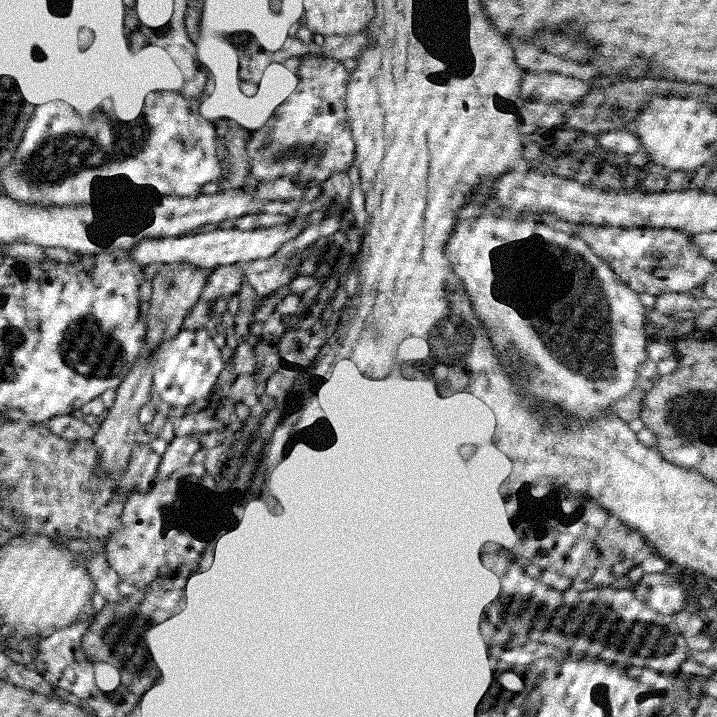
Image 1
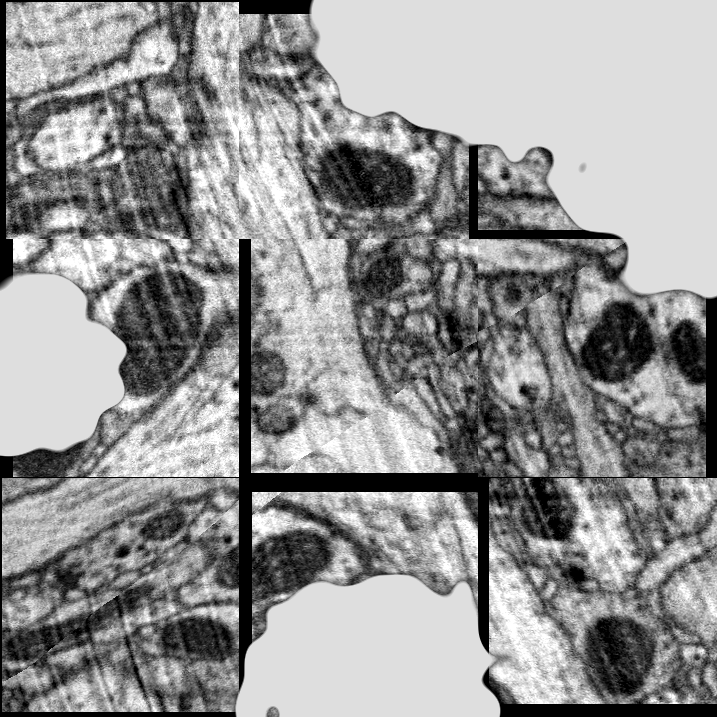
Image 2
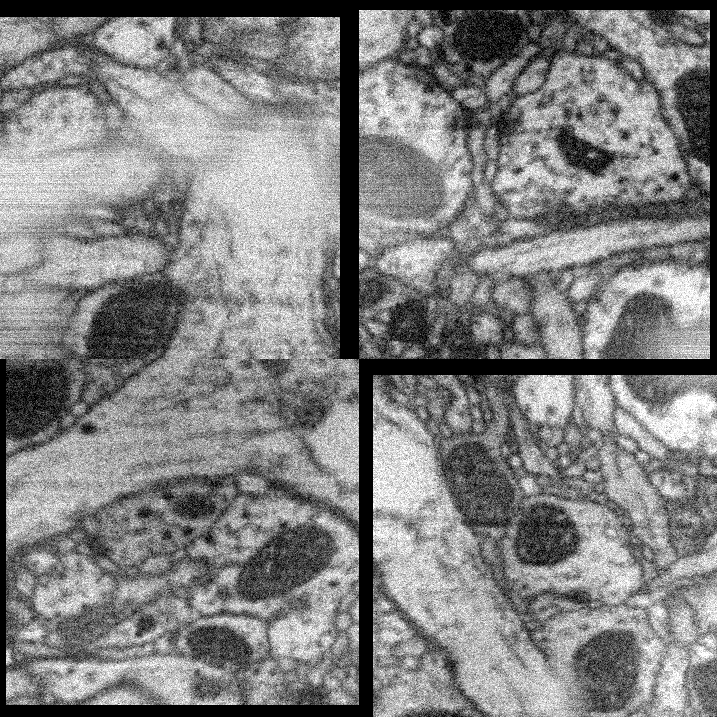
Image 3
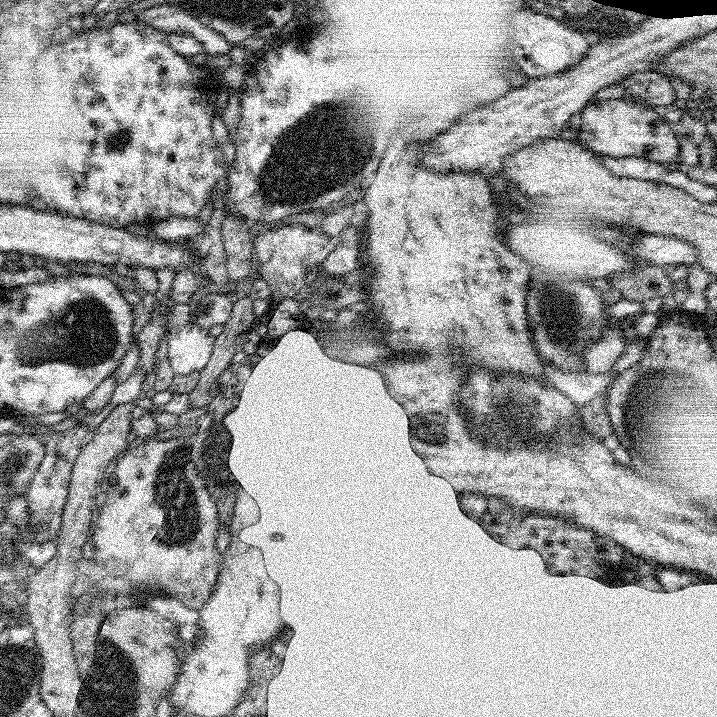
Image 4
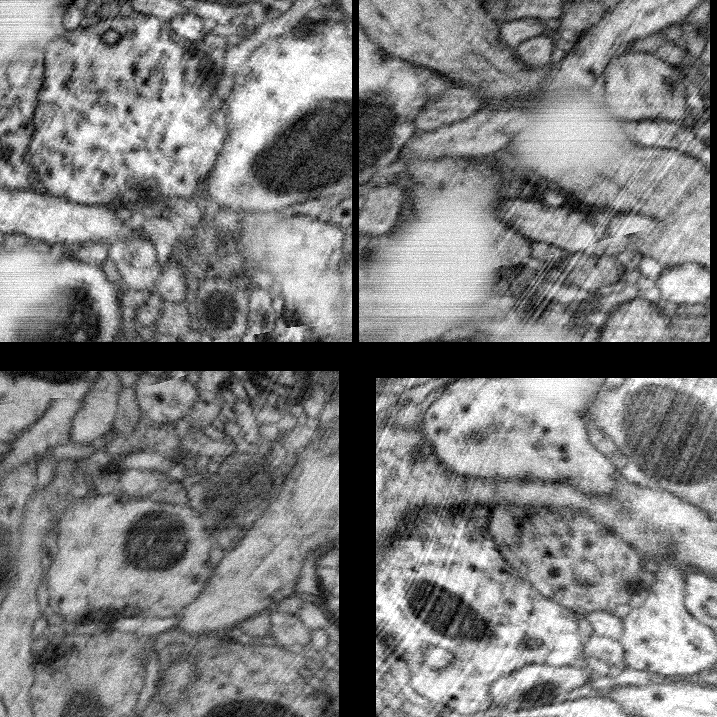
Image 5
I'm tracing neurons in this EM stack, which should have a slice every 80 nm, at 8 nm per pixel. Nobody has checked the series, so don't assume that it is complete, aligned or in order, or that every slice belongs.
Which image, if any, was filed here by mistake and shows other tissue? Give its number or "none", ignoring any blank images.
none

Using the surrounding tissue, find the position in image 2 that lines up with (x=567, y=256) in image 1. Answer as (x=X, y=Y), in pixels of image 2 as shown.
(x=153, y=274)

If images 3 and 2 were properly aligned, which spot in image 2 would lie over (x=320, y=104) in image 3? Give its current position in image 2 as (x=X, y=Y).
(x=281, y=106)

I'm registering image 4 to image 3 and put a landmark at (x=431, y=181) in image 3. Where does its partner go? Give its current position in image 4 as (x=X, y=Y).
(x=280, y=152)

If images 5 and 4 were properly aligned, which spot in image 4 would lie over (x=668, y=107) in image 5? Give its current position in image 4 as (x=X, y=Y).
(x=652, y=146)

